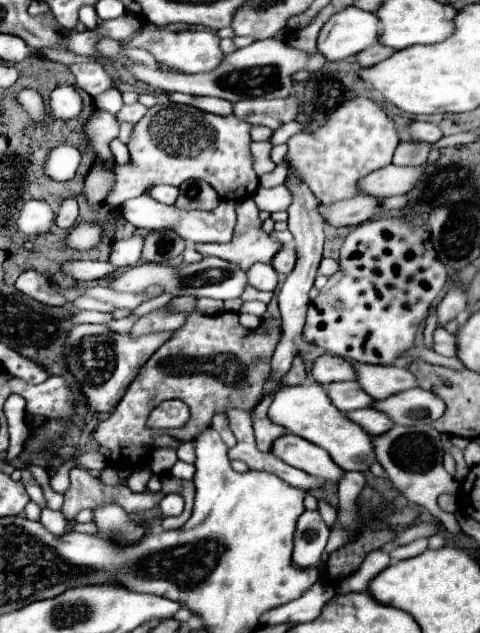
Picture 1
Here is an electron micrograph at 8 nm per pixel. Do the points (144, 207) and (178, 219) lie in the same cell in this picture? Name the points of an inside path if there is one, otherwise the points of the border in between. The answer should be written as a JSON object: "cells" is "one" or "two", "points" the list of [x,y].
{"cells":"one","points":[[161,215]]}

